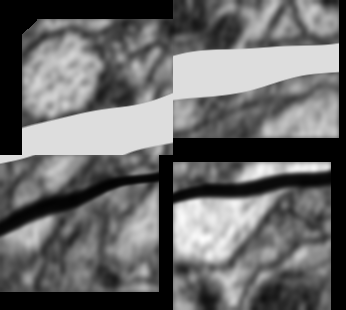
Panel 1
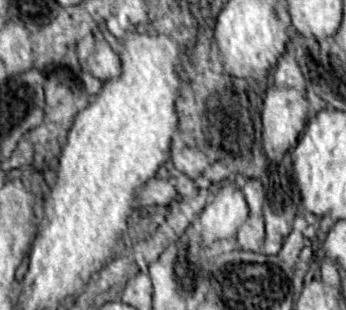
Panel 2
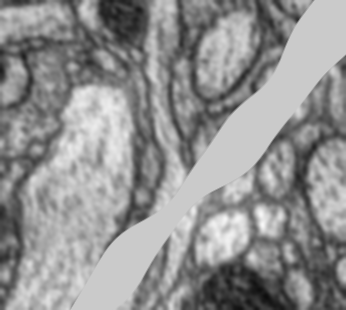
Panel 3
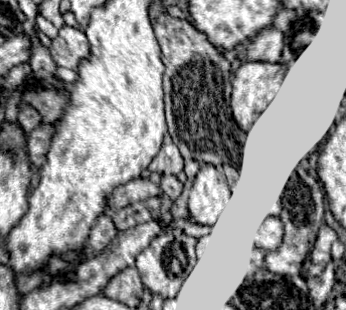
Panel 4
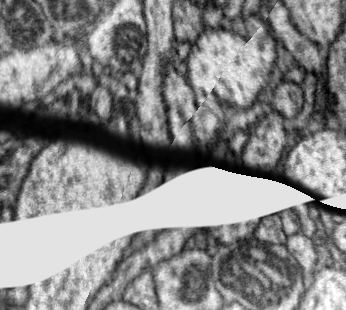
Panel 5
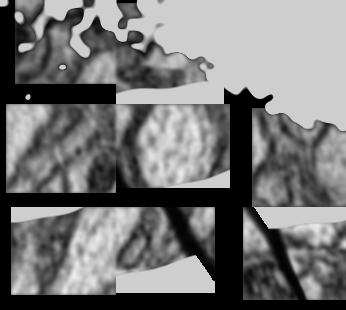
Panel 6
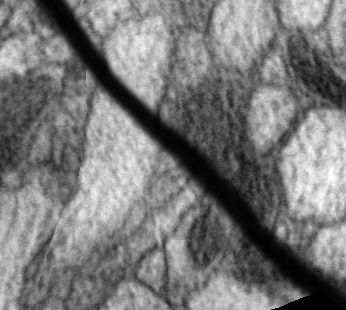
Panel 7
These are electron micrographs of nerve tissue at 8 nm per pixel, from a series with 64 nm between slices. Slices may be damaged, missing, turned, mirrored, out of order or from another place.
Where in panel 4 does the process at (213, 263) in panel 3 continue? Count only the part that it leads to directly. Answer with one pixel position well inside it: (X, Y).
(212, 197)

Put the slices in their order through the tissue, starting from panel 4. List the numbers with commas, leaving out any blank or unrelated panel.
4, 7, 2, 1, 6, 5, 3

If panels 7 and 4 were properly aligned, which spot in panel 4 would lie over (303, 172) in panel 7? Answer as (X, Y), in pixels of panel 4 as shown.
(343, 183)

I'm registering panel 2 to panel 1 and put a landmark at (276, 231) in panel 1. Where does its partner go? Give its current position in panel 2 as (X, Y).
(43, 153)

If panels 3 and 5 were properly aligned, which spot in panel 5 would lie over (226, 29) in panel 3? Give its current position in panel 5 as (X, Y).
(212, 56)

